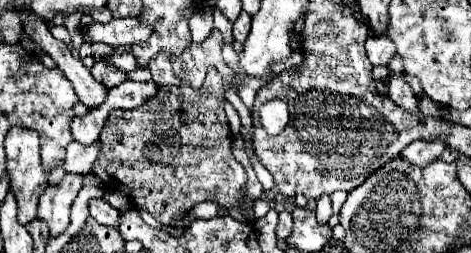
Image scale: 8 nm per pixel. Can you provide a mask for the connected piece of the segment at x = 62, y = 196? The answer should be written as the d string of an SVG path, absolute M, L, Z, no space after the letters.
M67 174L63 178L61 186L57 186L57 188L49 186L43 192L41 202L39 202L37 218L47 222L49 236L59 236L69 226L69 210L71 210L71 204L77 198L77 194L83 186L81 180L83 180L83 176Z

